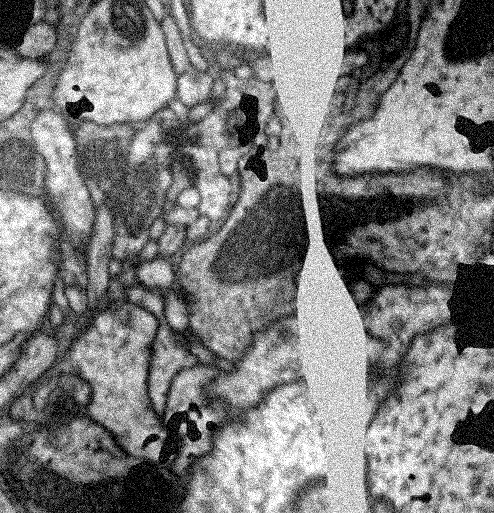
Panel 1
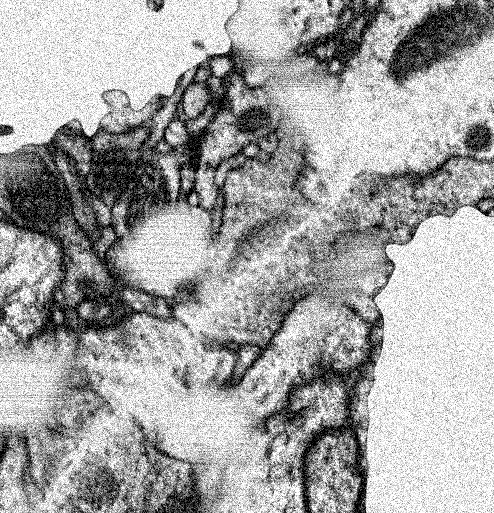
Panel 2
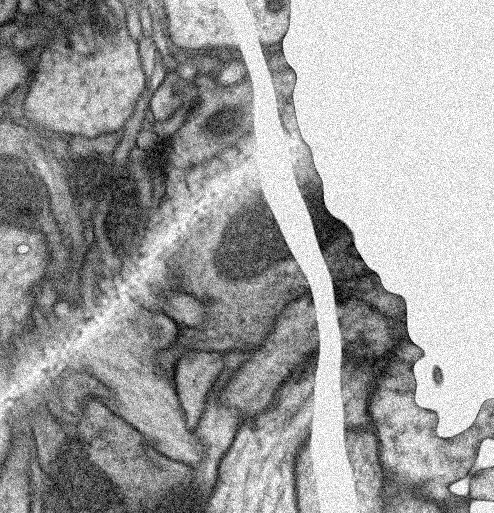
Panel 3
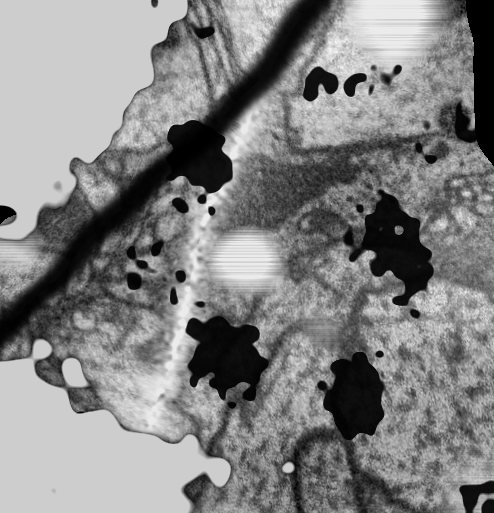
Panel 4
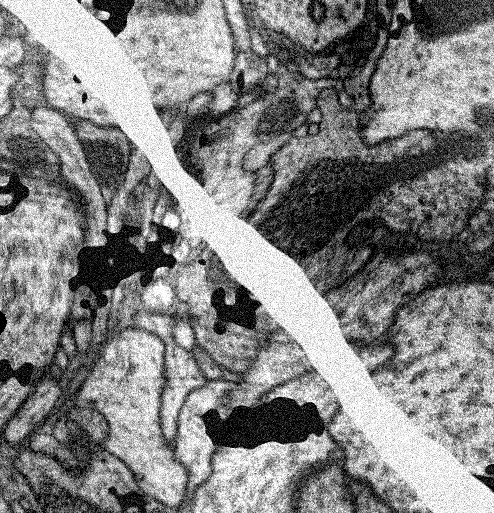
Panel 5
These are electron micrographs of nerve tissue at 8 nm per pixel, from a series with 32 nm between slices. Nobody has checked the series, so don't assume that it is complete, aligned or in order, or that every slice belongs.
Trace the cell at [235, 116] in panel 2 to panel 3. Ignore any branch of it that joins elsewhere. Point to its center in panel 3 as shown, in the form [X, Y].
[224, 114]

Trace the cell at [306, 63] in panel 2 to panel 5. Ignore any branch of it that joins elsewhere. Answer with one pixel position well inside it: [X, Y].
[317, 67]

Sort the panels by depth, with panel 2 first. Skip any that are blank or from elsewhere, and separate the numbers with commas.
2, 3, 4, 1, 5

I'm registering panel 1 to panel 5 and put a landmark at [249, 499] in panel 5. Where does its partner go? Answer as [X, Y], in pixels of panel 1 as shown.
[256, 494]

